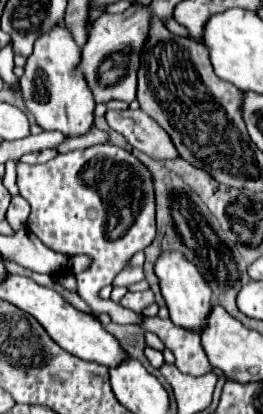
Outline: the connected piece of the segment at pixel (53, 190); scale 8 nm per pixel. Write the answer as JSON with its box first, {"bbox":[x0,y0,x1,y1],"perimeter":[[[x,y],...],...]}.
{"bbox":[16,144,156,325],"perimeter":[[[98,144],[60,154],[38,166],[16,162],[16,174],[20,196],[32,206],[28,230],[66,256],[92,256],[92,266],[78,274],[78,296],[96,314],[109,314],[113,322],[140,325],[142,314],[109,300],[101,300],[99,292],[112,284],[122,266],[156,236],[152,172],[132,152],[114,144]]]}

